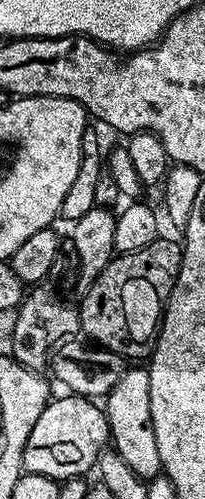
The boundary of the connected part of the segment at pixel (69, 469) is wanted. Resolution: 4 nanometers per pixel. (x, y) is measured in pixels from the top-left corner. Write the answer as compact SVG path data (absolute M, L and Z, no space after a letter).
M75 394L63 395L59 400L58 397L51 399L44 414L36 418L36 426L32 426L32 434L28 434L22 455L22 467L29 475L48 476L55 482L70 480L74 476L85 477L86 471L97 465L110 444L105 411L99 405L97 408L93 399Z

